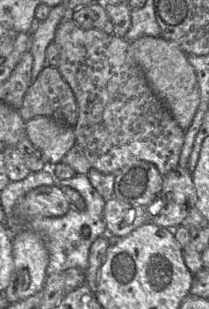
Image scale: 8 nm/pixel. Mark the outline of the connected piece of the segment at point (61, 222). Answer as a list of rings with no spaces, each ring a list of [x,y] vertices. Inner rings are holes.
[[[76,174],[72,178],[57,180],[60,187],[70,187],[80,193],[86,203],[84,211],[77,211],[70,207],[69,211],[62,217],[40,218],[40,220],[31,220],[27,227],[40,235],[49,253],[49,264],[47,275],[64,273],[69,268],[79,268],[86,271],[89,263],[89,251],[92,243],[99,237],[108,235],[105,219],[104,206],[106,200],[92,186],[88,175]],[[86,226],[91,230],[91,235],[84,238],[82,228]]]

